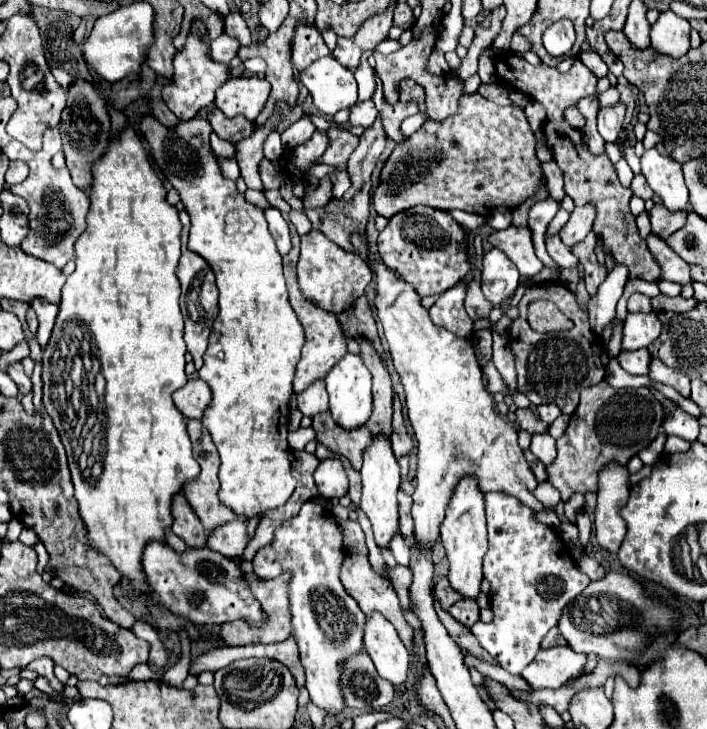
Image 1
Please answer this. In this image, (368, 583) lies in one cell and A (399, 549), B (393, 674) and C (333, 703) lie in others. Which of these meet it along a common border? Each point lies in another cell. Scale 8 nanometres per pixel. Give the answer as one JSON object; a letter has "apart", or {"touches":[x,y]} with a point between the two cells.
{"A":"apart","B":{"touches":[393,626]},"C":{"touches":[346,590]}}

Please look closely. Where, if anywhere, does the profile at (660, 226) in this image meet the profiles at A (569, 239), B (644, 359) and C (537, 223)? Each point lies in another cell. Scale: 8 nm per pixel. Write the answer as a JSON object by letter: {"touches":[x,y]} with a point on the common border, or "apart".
{"A":"apart","B":"apart","C":"apart"}

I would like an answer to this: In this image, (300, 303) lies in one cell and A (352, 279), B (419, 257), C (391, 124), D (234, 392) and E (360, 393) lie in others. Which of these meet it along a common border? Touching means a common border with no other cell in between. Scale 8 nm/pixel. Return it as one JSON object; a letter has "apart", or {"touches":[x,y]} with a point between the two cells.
{"A":{"touches":[300,288]},"B":"apart","C":"apart","D":{"touches":[296,317]},"E":{"touches":[335,365]}}

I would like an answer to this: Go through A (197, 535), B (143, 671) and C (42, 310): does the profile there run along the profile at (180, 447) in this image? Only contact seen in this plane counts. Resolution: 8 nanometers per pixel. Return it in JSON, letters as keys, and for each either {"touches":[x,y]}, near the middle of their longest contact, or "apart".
{"A":{"touches":[170,507]},"B":"apart","C":{"touches":[53,326]}}

